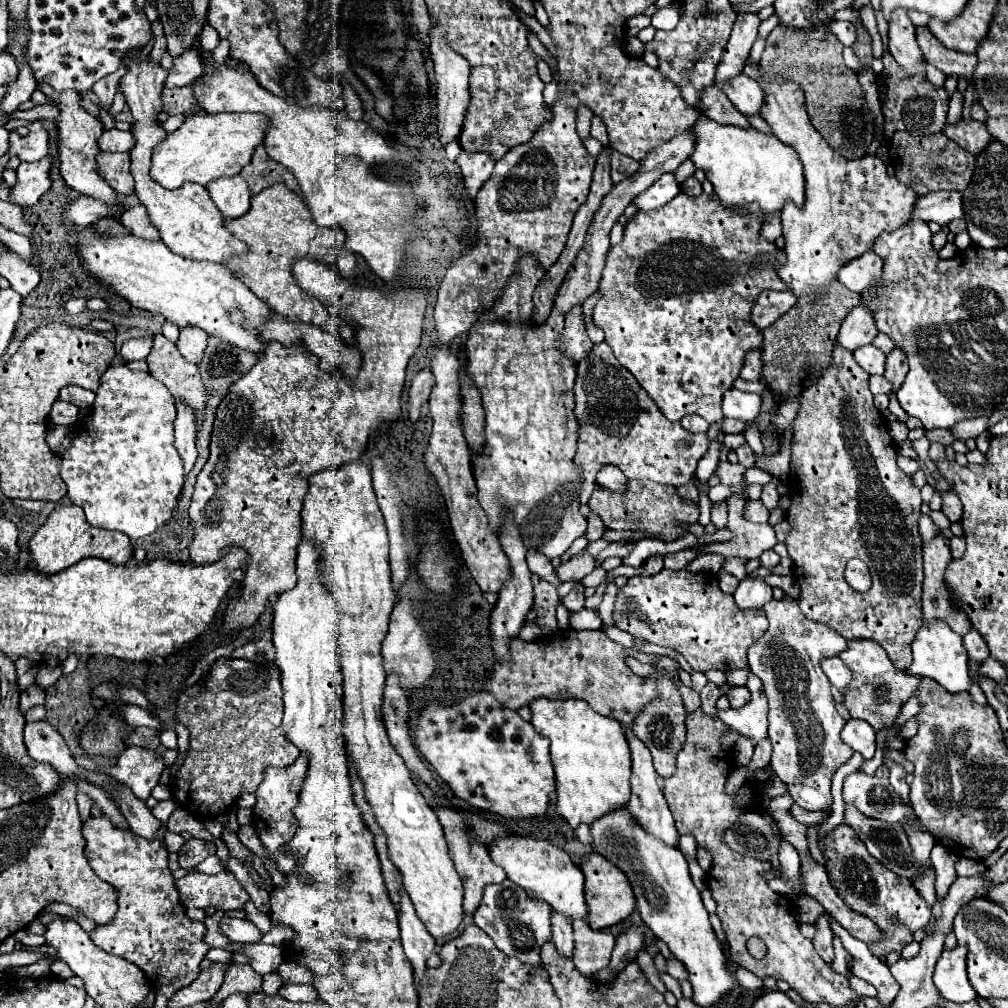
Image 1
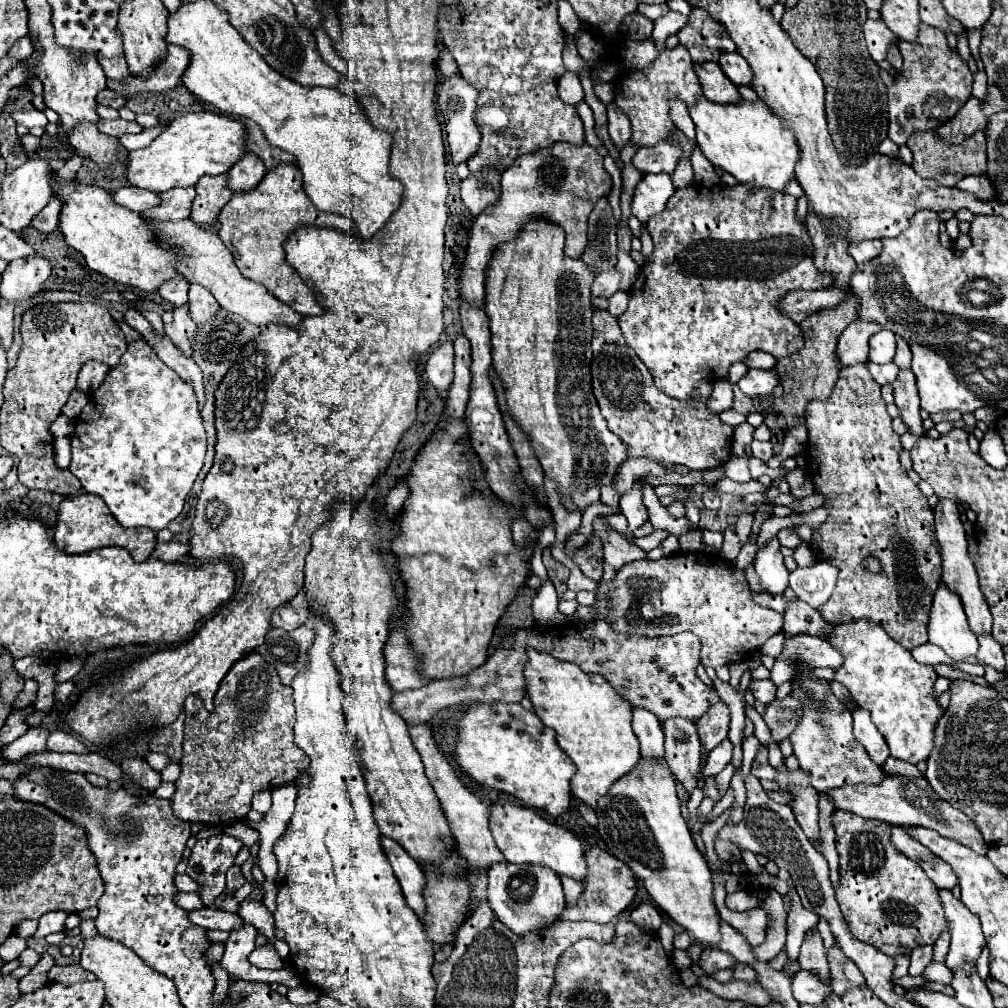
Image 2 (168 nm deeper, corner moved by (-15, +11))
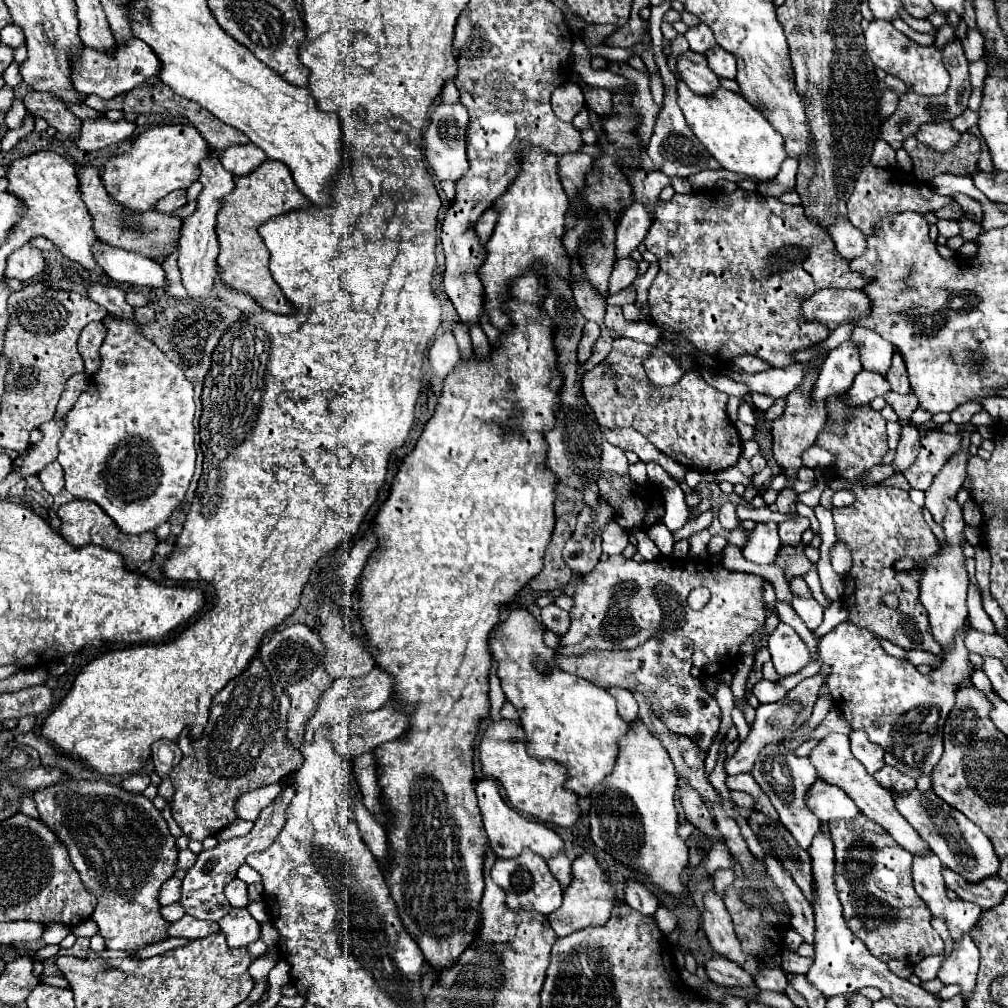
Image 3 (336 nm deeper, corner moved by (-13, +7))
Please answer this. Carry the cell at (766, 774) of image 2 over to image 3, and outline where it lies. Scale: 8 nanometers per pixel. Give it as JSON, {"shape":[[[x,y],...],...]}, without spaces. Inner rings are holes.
{"shape":[[[815,675],[815,677],[809,677],[809,679],[803,679],[795,689],[791,689],[783,701],[777,701],[777,703],[767,703],[767,705],[759,705],[757,709],[757,717],[751,725],[751,733],[749,737],[739,745],[737,753],[725,763],[725,773],[727,775],[739,775],[739,773],[751,773],[753,769],[753,763],[757,759],[757,755],[761,753],[761,749],[767,745],[767,743],[779,743],[785,735],[797,731],[799,727],[803,727],[809,717],[811,717],[811,711],[813,711],[813,705],[817,701],[817,695],[819,695],[819,689],[823,685],[823,677],[821,675]]]}

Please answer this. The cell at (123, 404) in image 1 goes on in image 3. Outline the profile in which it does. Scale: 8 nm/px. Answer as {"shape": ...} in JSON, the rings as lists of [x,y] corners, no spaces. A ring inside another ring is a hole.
{"shape":[[[113,319],[113,321],[105,321],[107,327],[107,335],[103,339],[103,345],[99,349],[101,353],[101,367],[99,371],[91,377],[89,389],[85,393],[81,393],[81,397],[77,399],[75,407],[67,413],[65,421],[67,427],[63,431],[63,437],[59,439],[59,457],[57,461],[63,465],[65,471],[65,489],[77,497],[77,499],[91,499],[95,501],[115,523],[123,533],[147,533],[147,531],[155,531],[159,525],[167,523],[167,519],[171,517],[171,513],[181,505],[189,483],[193,479],[195,473],[195,441],[193,441],[193,433],[195,433],[195,425],[193,425],[193,417],[195,417],[195,401],[193,401],[193,385],[191,381],[185,377],[185,373],[181,373],[181,369],[177,365],[173,365],[161,349],[157,349],[145,335],[141,335],[137,331],[137,323],[135,321],[121,321],[121,319]]]}

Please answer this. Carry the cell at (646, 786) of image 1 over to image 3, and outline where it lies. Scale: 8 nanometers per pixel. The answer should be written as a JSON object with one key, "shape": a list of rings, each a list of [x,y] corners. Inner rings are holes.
{"shape":[[[611,687],[609,693],[615,697],[617,711],[619,711],[619,715],[621,715],[621,719],[625,723],[639,721],[639,705],[637,705],[637,701],[635,701],[635,697],[633,697],[631,691],[621,689],[621,687]]]}

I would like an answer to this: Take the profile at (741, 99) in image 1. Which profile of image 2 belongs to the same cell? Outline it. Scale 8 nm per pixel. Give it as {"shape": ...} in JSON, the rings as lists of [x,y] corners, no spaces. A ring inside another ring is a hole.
{"shape":[[[723,53],[723,57],[719,57],[719,67],[735,85],[751,83],[751,69],[739,53]]]}

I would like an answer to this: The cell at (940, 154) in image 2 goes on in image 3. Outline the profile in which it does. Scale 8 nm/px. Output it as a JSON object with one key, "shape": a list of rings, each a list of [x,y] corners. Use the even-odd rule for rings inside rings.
{"shape":[[[965,131],[961,135],[961,145],[957,145],[957,149],[951,149],[949,153],[933,153],[933,149],[923,145],[915,137],[905,139],[903,149],[913,159],[913,173],[917,175],[917,179],[931,183],[933,177],[941,173],[951,173],[951,175],[977,173],[981,141],[977,135]]]}

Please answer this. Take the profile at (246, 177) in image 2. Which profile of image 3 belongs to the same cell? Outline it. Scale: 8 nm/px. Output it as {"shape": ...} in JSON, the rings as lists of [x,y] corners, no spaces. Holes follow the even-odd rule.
{"shape":[[[253,143],[249,145],[233,145],[221,155],[221,163],[227,171],[231,171],[235,177],[249,175],[259,165],[267,161],[267,155]]]}

